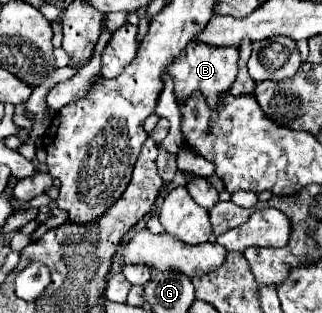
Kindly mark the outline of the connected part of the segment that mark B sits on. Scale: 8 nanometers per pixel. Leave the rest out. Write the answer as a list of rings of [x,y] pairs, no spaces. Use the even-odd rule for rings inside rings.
[[[193,39],[183,49],[183,55],[179,55],[179,59],[175,59],[175,63],[171,63],[169,73],[175,83],[177,99],[185,99],[193,91],[201,91],[203,97],[207,99],[207,103],[211,107],[217,107],[219,97],[223,97],[223,93],[233,85],[233,81],[237,77],[237,49],[235,47],[207,47],[205,43],[195,43],[195,39]]]

